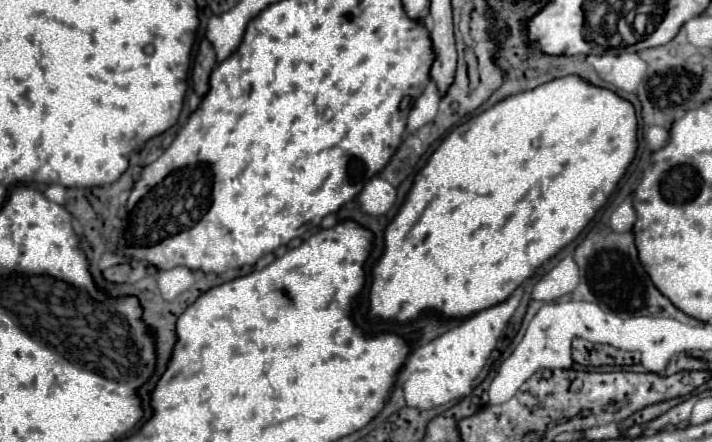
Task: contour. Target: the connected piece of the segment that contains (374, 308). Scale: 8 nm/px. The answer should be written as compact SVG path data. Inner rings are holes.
M577 75L561 77L557 81L549 81L545 85L539 85L533 91L517 93L513 97L507 97L505 101L499 101L491 109L479 113L477 117L469 119L467 123L455 127L441 145L433 151L427 165L417 173L413 187L409 189L405 203L401 205L395 219L385 229L385 251L379 257L379 261L371 269L371 287L369 287L369 321L395 321L399 325L411 323L419 319L423 313L435 311L441 319L463 319L473 313L479 313L481 309L489 309L493 305L499 305L505 301L527 277L531 277L543 261L555 257L567 243L571 243L585 225L595 217L595 213L601 209L601 205L607 201L607 197L613 193L615 185L623 177L625 169L635 157L637 149L637 117L635 109L629 101L621 99L613 91L593 87L587 81L583 81Z

